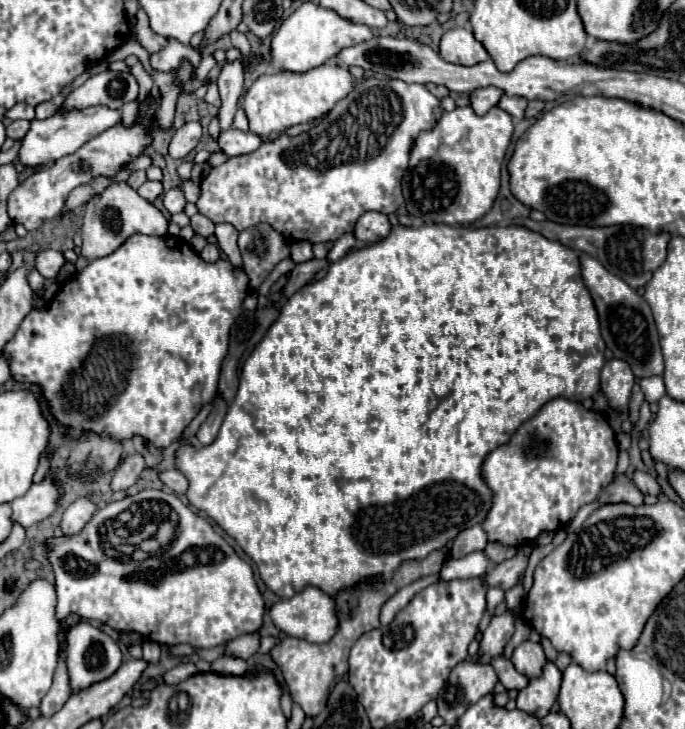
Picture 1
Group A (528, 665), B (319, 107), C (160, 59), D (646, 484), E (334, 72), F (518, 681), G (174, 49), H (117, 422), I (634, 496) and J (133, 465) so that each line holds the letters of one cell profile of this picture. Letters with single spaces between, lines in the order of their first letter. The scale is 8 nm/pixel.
A
B E
C G
D
F
H
I
J

